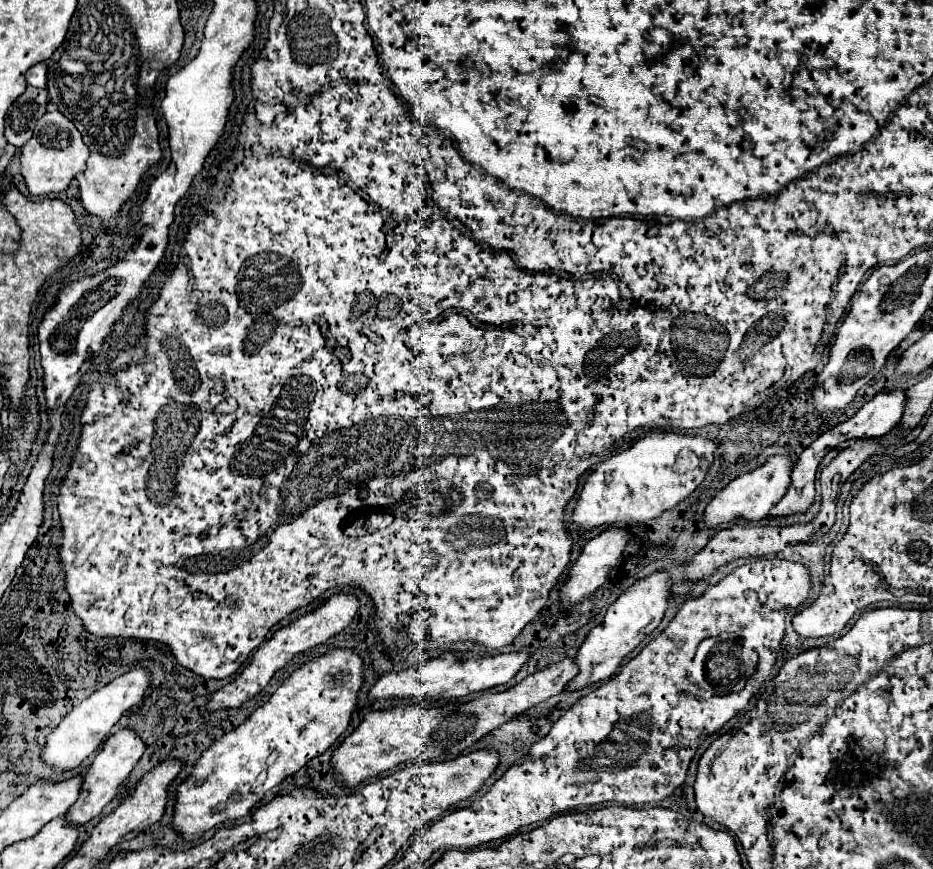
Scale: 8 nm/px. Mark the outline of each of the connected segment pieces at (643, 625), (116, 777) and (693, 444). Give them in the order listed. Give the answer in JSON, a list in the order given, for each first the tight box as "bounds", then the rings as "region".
[{"bounds":[567,571,671,691],"region":[[[661,571],[643,581],[637,581],[625,593],[619,595],[619,599],[607,609],[603,623],[593,627],[587,639],[583,641],[583,645],[579,647],[577,657],[575,657],[579,673],[573,681],[569,681],[567,691],[585,689],[597,681],[609,679],[617,671],[625,655],[631,653],[661,623],[667,609],[667,601],[669,601],[669,585],[671,581],[667,573]]]},{"bounds":[65,729,145,825],"region":[[[119,729],[117,733],[113,733],[101,747],[101,751],[95,755],[93,763],[81,773],[83,785],[81,785],[81,793],[79,799],[69,807],[65,819],[69,825],[83,825],[95,817],[101,815],[101,809],[115,797],[117,787],[129,777],[131,769],[135,767],[135,763],[141,759],[145,751],[145,743],[139,739],[139,735],[133,729]]]},{"bounds":[571,433,715,533],"region":[[[647,433],[627,451],[603,461],[585,481],[571,523],[587,533],[601,525],[631,527],[659,517],[689,497],[705,479],[713,463],[715,443],[703,437],[679,433]]]}]

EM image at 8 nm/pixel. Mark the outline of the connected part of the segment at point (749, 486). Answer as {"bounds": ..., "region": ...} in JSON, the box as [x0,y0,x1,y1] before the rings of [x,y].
{"bounds":[703,451,793,529],"region":[[[787,451],[785,455],[771,457],[763,467],[757,467],[755,471],[745,473],[745,475],[737,477],[735,481],[731,481],[705,507],[705,515],[703,515],[705,527],[713,529],[721,523],[731,523],[735,519],[743,519],[743,521],[761,521],[761,519],[765,519],[769,509],[775,507],[777,501],[781,501],[781,497],[785,495],[785,491],[791,483],[791,469],[793,469],[791,451]]]}

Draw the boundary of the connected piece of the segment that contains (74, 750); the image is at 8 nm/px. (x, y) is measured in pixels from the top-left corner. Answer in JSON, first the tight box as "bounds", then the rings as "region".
{"bounds":[41,669,151,773],"region":[[[133,669],[117,679],[113,679],[109,685],[101,687],[93,695],[89,695],[85,701],[81,701],[77,707],[71,709],[71,713],[47,735],[45,749],[41,751],[41,761],[51,767],[53,773],[63,773],[69,769],[79,767],[93,751],[99,749],[99,745],[107,739],[109,731],[117,725],[123,713],[127,713],[131,707],[135,707],[151,681],[151,673],[143,669]]]}

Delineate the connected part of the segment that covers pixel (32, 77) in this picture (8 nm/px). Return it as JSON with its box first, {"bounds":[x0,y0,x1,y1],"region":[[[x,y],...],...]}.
{"bounds":[25,63,47,89],"region":[[[45,63],[33,65],[33,67],[27,71],[25,79],[27,79],[27,83],[29,83],[31,87],[45,89],[45,85],[47,85],[47,65],[45,65]]]}

